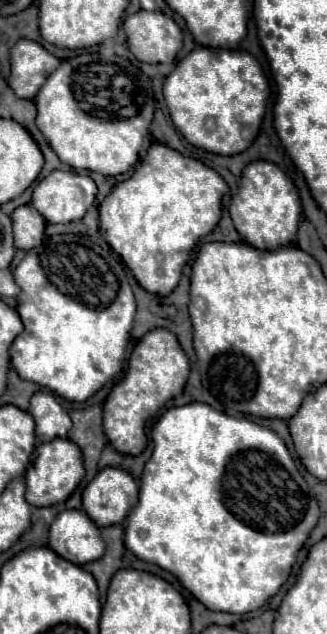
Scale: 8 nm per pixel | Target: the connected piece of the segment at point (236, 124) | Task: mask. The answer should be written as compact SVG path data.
M196 47L164 81L164 99L176 129L194 147L216 155L238 155L252 145L268 95L270 89L262 69L246 51Z

